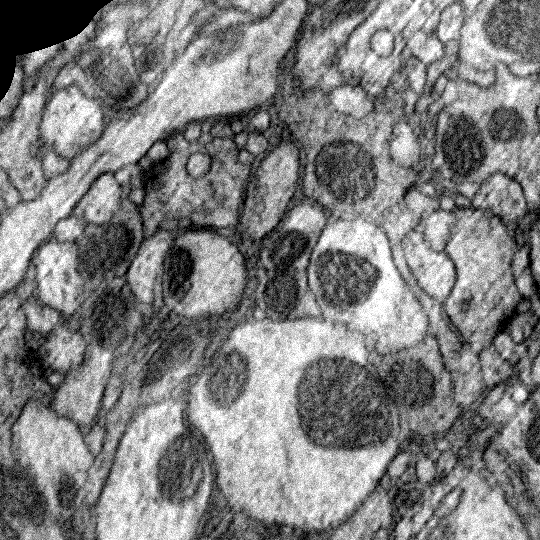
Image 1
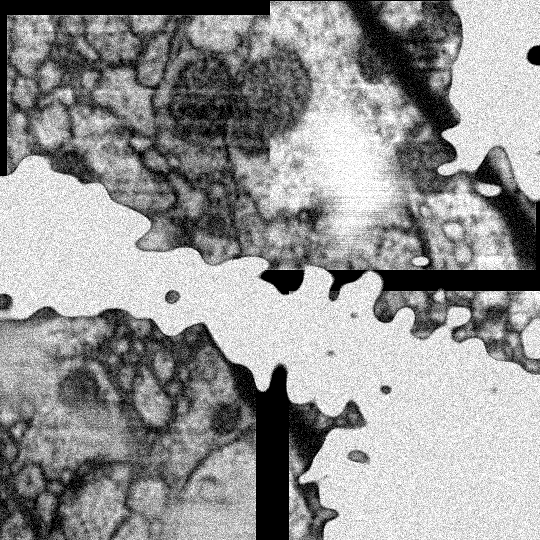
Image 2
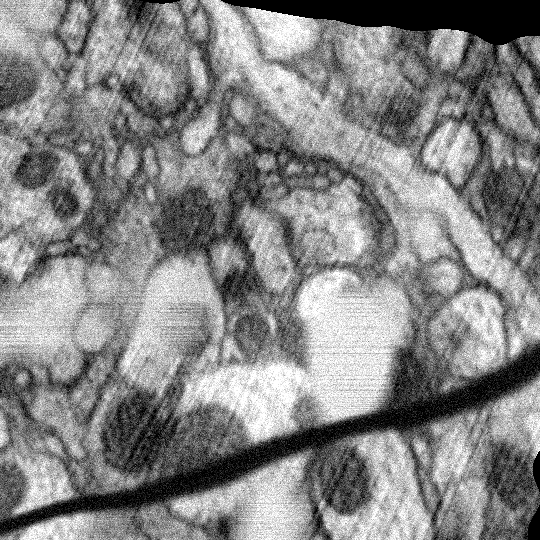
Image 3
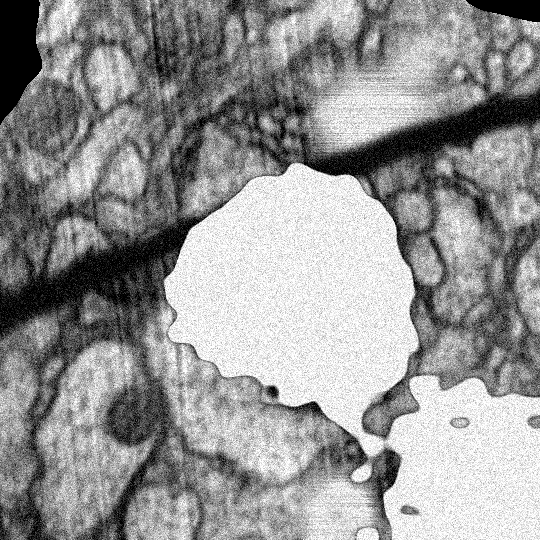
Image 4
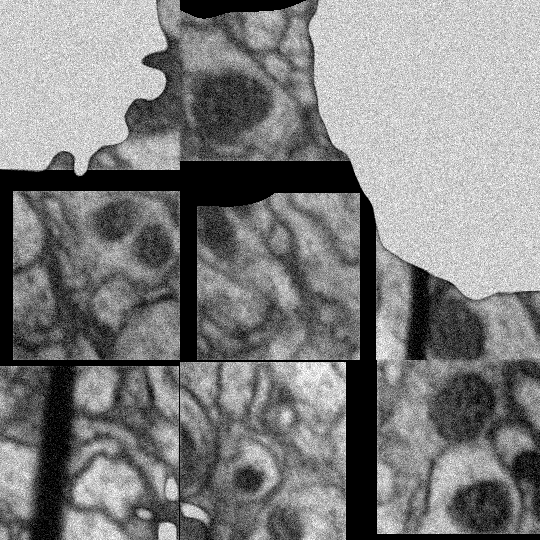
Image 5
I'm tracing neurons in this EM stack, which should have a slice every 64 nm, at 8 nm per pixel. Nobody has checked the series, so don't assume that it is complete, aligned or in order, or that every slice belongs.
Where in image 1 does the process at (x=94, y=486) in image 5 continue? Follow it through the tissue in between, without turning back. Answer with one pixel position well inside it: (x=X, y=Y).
(x=70, y=122)

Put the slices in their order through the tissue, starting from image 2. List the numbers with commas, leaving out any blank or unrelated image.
2, 4, 3, 5, 1

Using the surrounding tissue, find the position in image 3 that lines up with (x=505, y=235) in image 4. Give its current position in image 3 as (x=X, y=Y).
(x=16, y=285)

